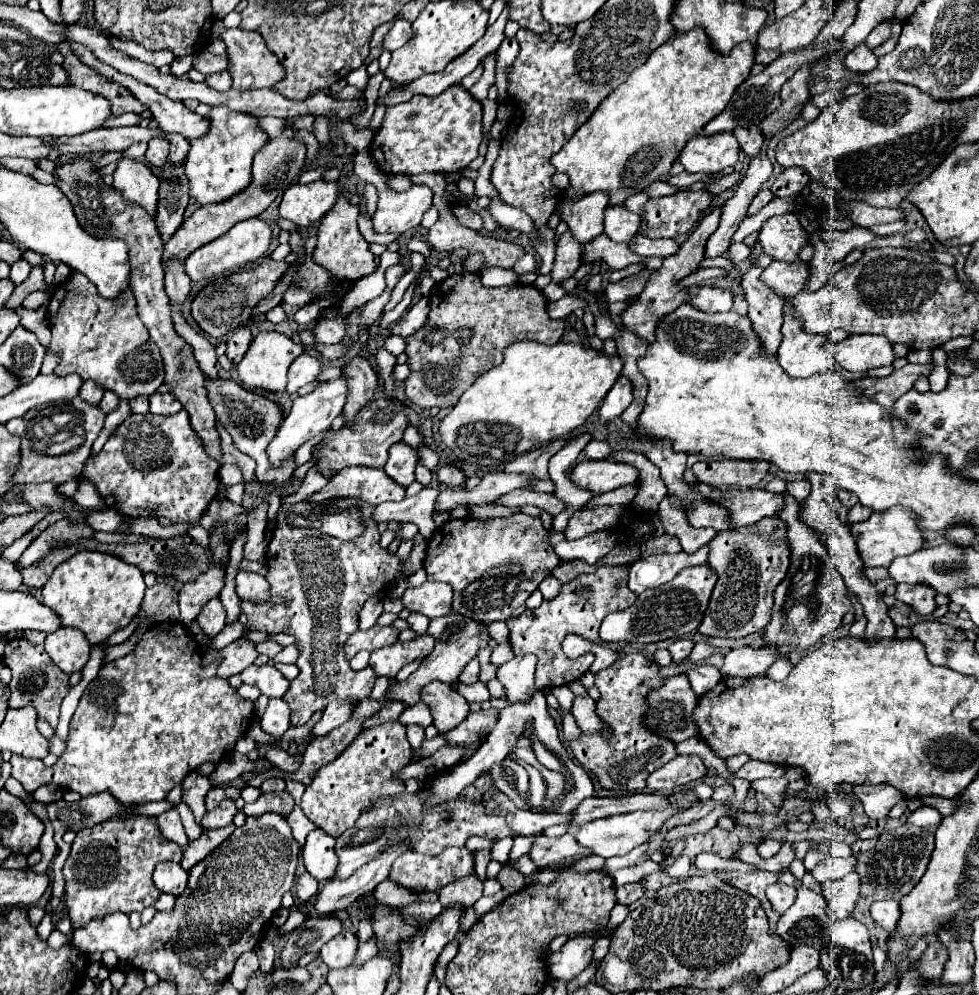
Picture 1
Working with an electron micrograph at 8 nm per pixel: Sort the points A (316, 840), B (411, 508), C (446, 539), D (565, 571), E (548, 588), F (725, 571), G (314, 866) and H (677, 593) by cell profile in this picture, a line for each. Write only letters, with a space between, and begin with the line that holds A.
A G
B
C
D
E
F
H

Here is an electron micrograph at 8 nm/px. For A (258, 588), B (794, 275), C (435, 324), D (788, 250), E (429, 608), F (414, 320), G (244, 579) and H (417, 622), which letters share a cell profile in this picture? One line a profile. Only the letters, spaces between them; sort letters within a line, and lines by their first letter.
A G
B
C
D
E
F
H

